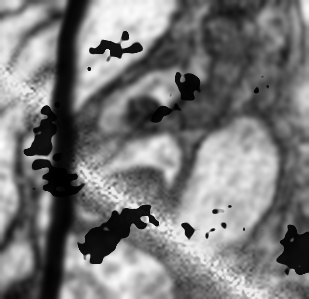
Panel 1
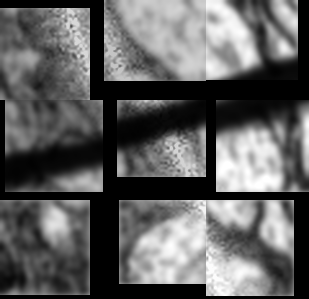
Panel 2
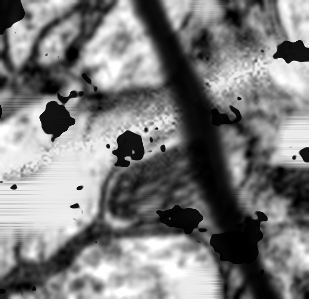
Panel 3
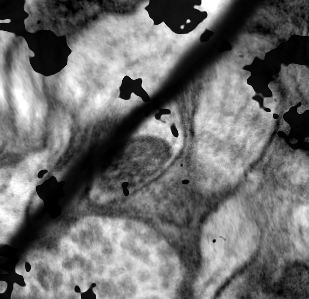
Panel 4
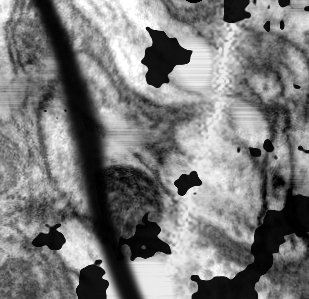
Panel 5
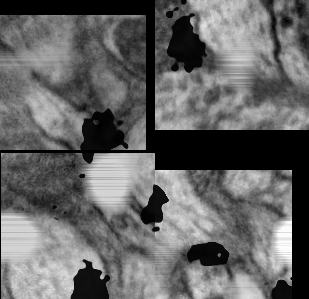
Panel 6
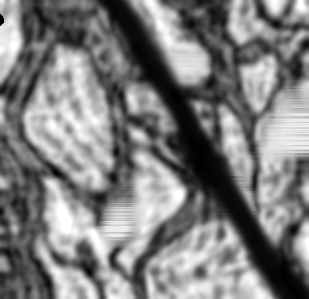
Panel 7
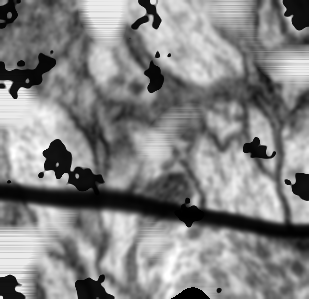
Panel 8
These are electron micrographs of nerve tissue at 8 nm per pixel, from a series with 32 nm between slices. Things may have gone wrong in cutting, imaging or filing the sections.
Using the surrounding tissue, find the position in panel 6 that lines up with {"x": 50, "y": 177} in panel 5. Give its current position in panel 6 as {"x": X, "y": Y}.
{"x": 2, "y": 43}

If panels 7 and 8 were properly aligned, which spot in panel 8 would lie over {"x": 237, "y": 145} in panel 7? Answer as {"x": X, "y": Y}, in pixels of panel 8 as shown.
{"x": 265, "y": 140}

